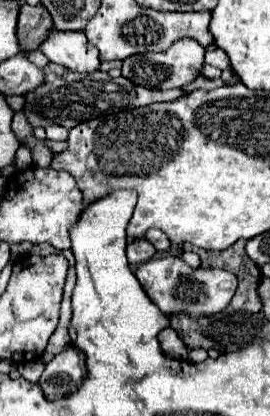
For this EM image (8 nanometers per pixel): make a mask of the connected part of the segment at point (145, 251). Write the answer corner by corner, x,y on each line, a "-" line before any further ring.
136,238
128,244
128,262
130,264
142,264
150,260
156,254
156,248
146,238

